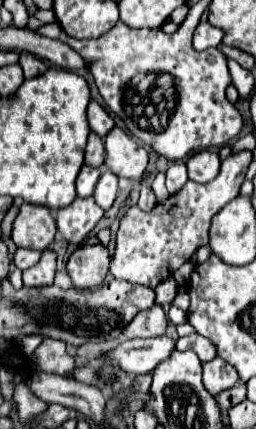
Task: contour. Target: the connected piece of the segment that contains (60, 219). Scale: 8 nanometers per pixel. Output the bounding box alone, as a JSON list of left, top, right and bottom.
[57,198,103,246]

